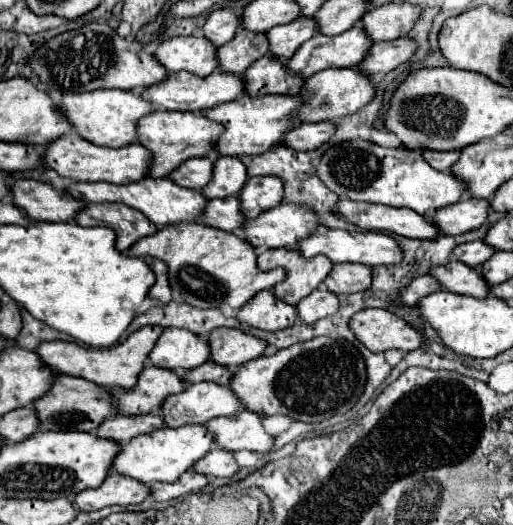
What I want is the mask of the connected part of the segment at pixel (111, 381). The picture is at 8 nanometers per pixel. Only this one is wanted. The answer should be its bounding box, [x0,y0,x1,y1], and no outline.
[35,327,163,389]

